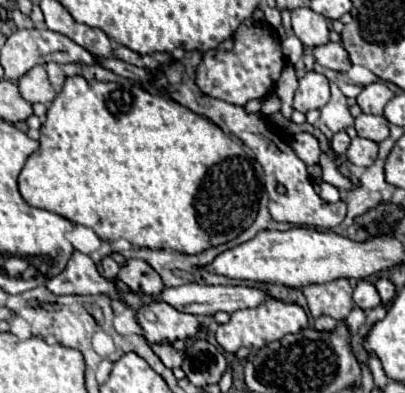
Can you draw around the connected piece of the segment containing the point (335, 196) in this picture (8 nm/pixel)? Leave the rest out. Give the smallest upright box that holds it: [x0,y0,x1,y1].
[321,181,339,203]

